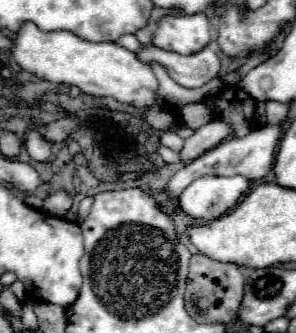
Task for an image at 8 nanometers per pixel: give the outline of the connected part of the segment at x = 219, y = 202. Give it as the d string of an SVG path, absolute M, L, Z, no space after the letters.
M202 175L180 193L180 207L192 219L212 221L236 207L238 199L248 191L248 187L250 181L242 175Z

